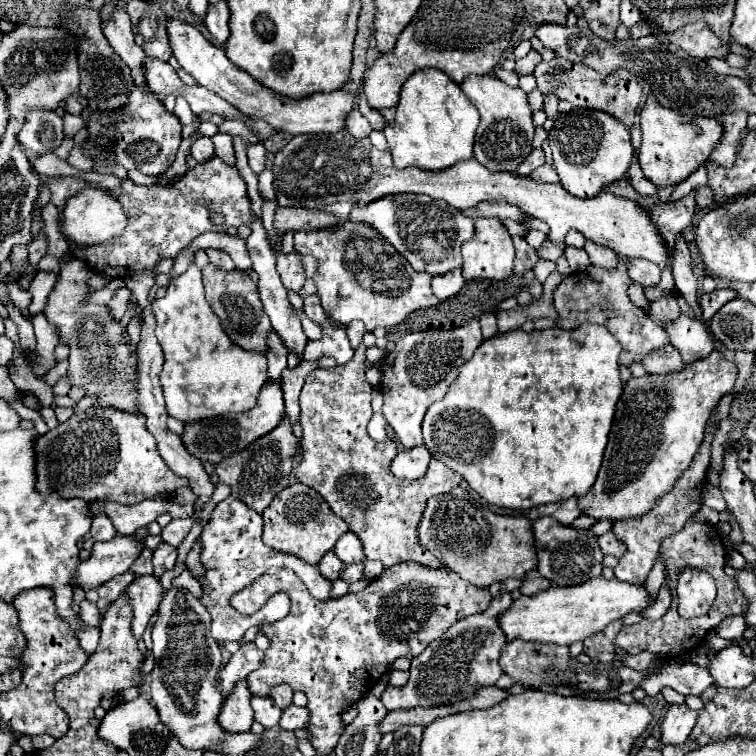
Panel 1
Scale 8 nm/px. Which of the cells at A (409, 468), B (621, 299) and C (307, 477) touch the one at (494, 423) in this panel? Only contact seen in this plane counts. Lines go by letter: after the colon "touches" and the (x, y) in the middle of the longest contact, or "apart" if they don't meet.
A: touches (428, 450)
B: touches (600, 326)
C: touches (448, 467)

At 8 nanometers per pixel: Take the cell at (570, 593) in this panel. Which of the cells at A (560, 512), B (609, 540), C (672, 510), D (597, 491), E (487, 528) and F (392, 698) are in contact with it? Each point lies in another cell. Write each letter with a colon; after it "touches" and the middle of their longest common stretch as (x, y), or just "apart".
A: apart
B: apart
C: touches (628, 581)
D: apart
E: apart
F: touches (499, 624)

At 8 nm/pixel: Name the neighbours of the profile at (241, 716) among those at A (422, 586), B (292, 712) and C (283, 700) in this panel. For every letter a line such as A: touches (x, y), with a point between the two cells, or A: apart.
A: touches (247, 688)
B: apart
C: apart

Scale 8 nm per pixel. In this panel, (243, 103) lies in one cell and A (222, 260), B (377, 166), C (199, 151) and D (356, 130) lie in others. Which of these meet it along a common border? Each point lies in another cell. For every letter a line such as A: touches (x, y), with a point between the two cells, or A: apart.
A: apart
B: touches (317, 134)
C: apart
D: touches (347, 118)

